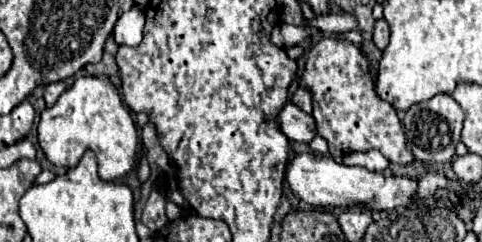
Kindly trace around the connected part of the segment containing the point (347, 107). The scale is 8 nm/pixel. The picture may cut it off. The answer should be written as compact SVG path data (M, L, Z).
M323 36L307 54L305 68L303 68L301 78L299 78L299 86L307 88L311 92L313 120L315 120L315 126L317 126L317 136L327 140L329 154L335 160L341 162L343 156L347 156L351 152L359 152L359 150L365 152L365 150L375 148L393 164L405 166L405 164L413 162L413 154L405 146L405 134L403 134L401 120L399 120L397 112L393 110L393 106L389 106L389 102L377 98L373 80L369 76L369 62L353 42L339 38L339 36Z

